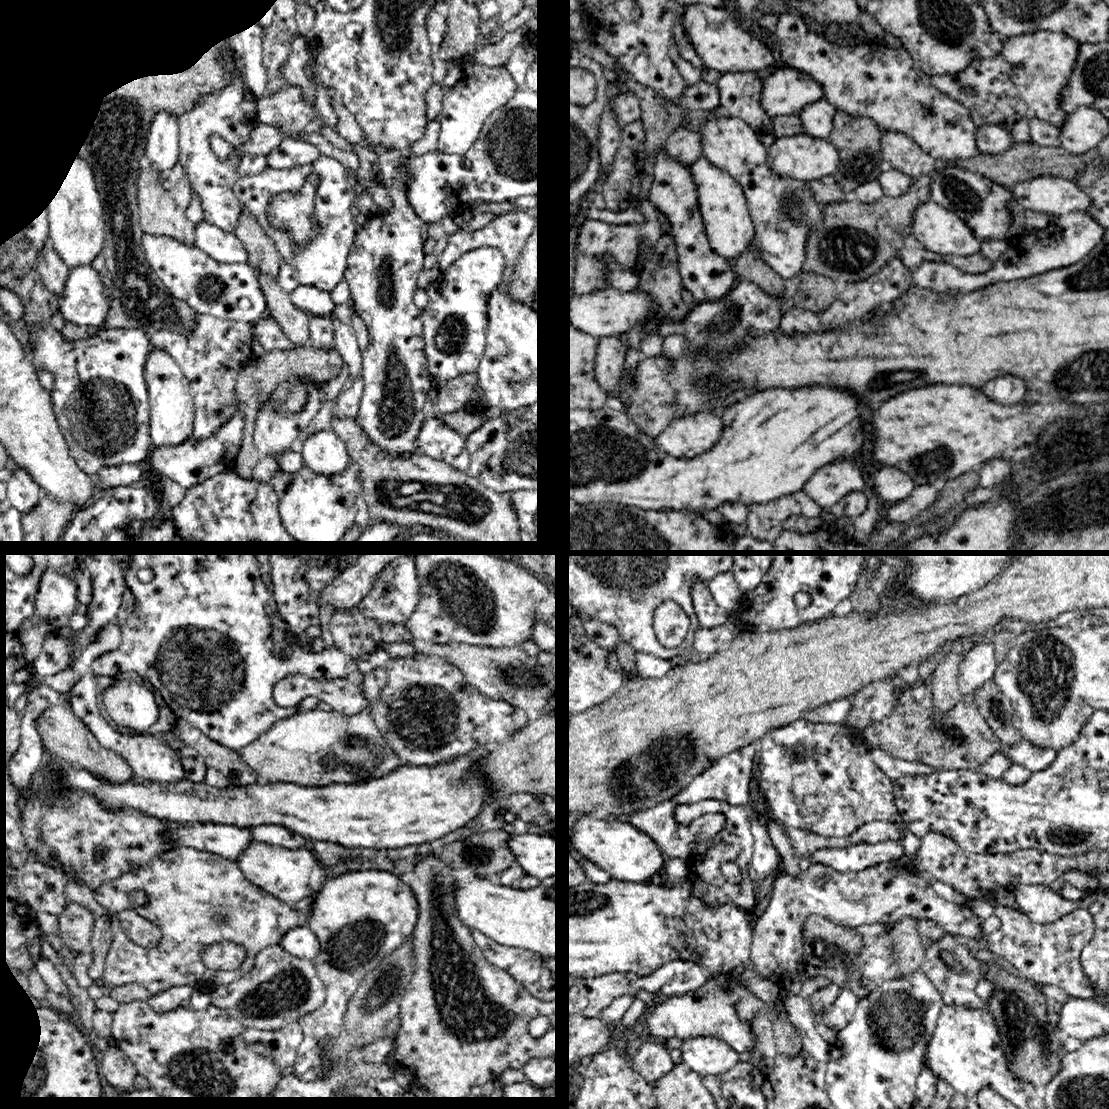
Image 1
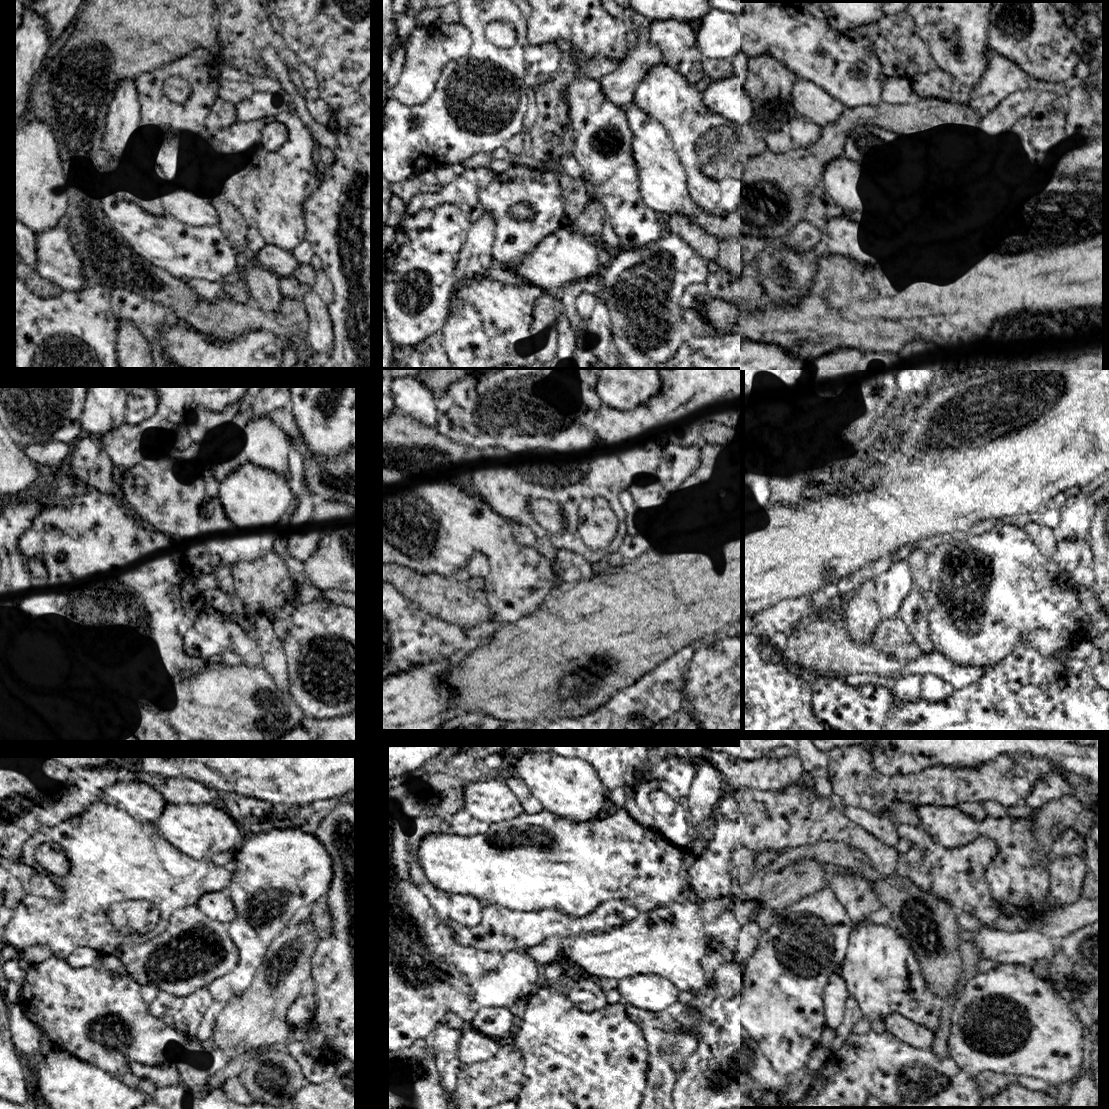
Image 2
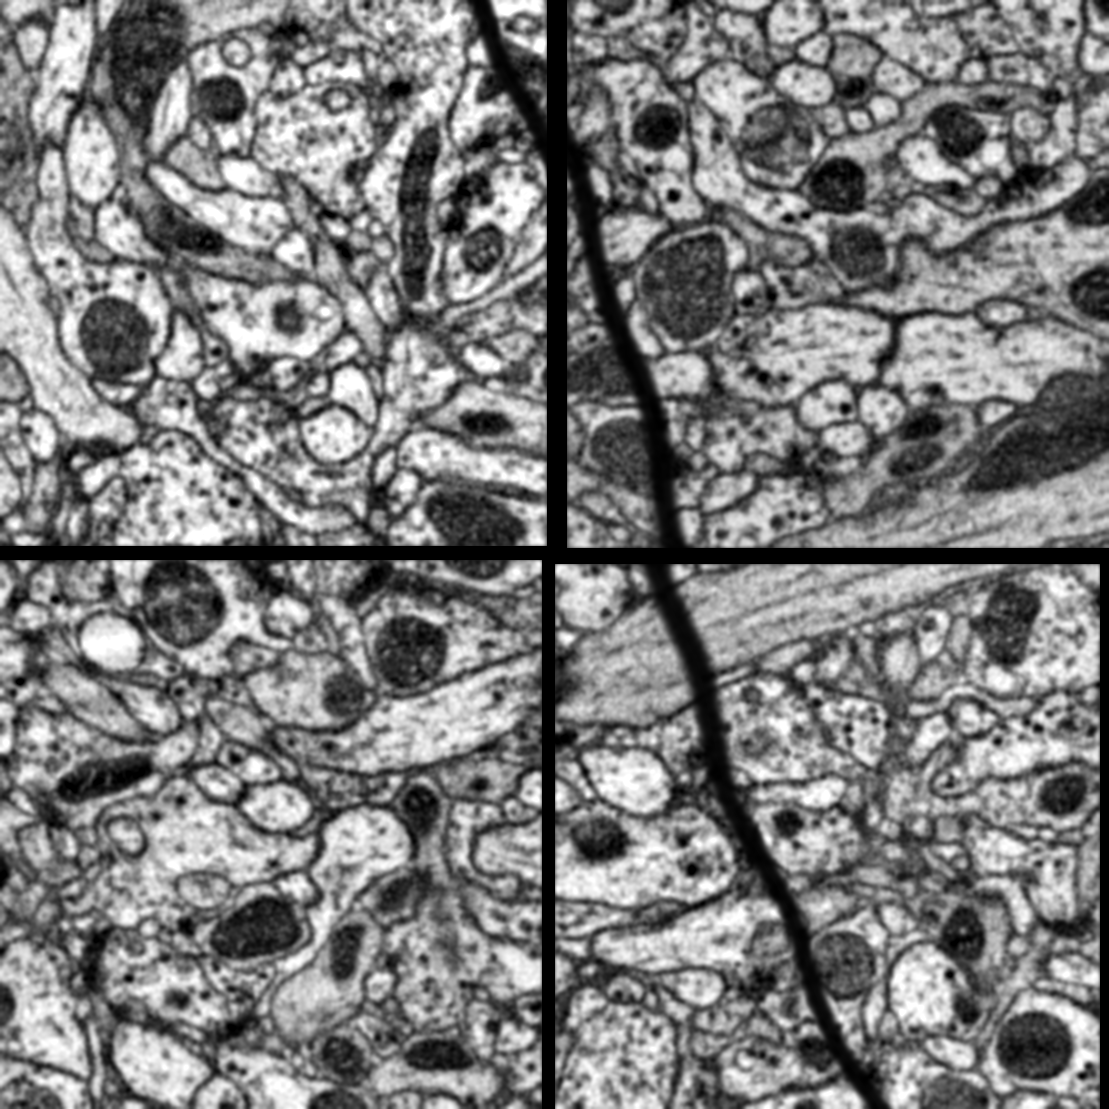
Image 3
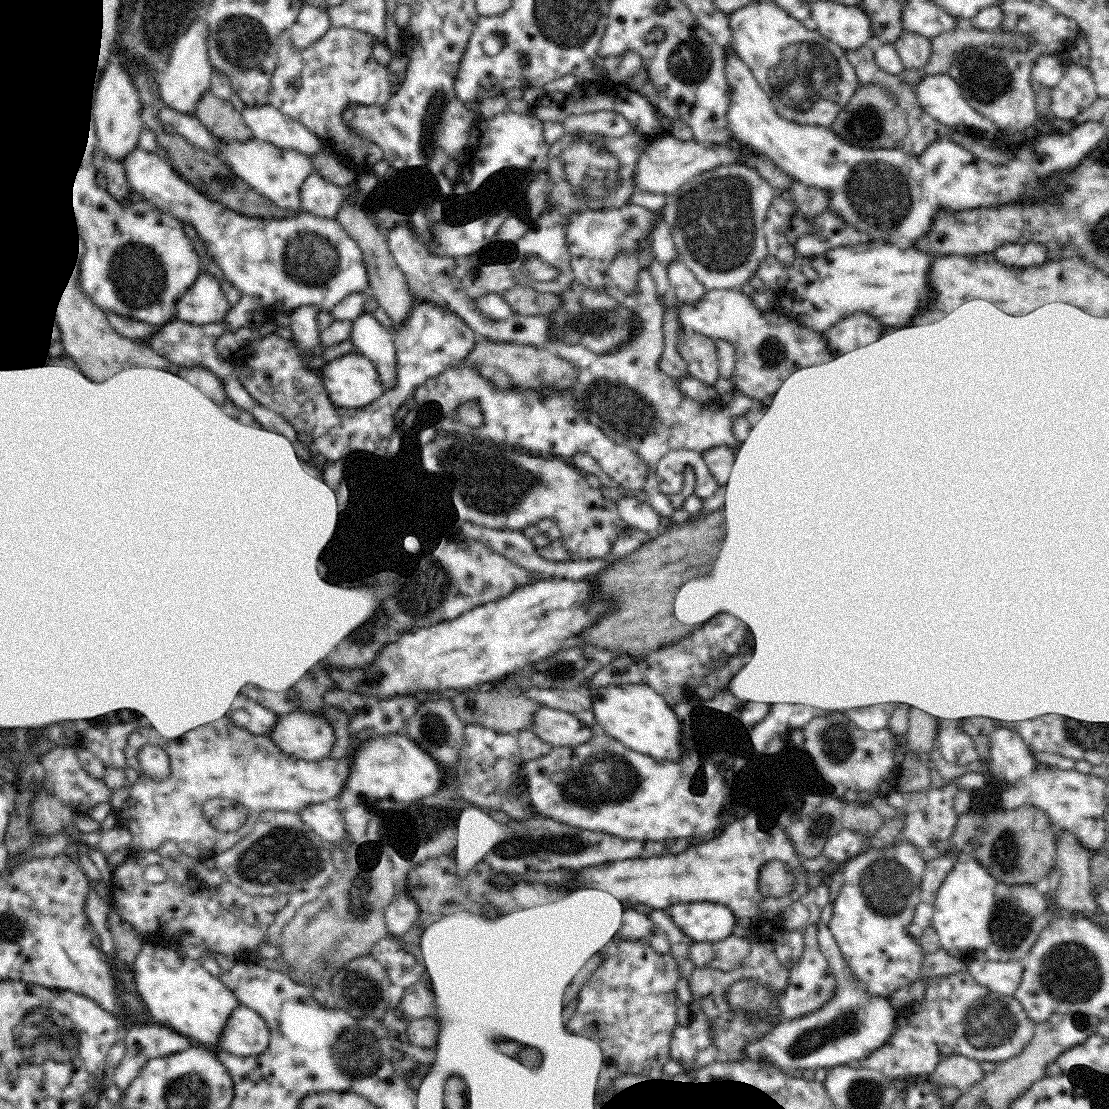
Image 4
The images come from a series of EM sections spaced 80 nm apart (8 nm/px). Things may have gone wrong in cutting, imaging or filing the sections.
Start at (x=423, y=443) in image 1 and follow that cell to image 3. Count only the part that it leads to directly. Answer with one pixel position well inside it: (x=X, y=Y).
(x=483, y=361)

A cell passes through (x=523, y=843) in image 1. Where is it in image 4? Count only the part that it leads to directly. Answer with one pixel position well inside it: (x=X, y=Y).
(x=558, y=728)

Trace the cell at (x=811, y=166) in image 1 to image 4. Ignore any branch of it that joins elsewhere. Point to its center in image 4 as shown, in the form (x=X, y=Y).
(x=847, y=25)

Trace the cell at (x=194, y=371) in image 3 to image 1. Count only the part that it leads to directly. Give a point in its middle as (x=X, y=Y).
(x=172, y=405)

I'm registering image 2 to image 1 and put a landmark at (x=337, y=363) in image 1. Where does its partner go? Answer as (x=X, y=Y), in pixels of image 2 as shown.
(x=302, y=322)

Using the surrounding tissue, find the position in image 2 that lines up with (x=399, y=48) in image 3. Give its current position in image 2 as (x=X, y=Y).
(x=330, y=81)

